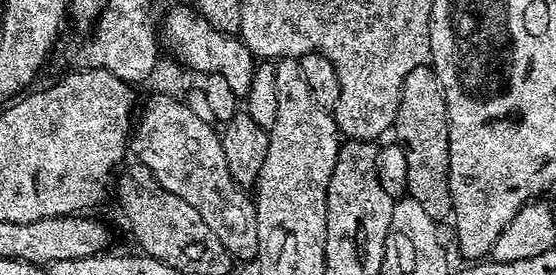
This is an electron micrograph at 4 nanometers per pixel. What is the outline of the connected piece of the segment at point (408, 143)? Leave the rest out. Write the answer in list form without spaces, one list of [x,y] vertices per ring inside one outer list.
[[[420,65],[407,75],[401,88],[399,111],[393,121],[396,144],[407,155],[407,193],[435,219],[449,217],[453,211],[449,186],[449,116],[443,87],[429,65]]]

